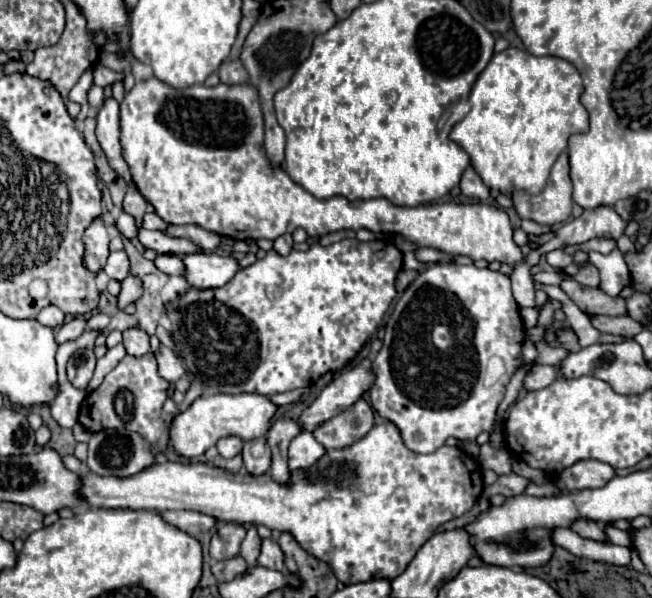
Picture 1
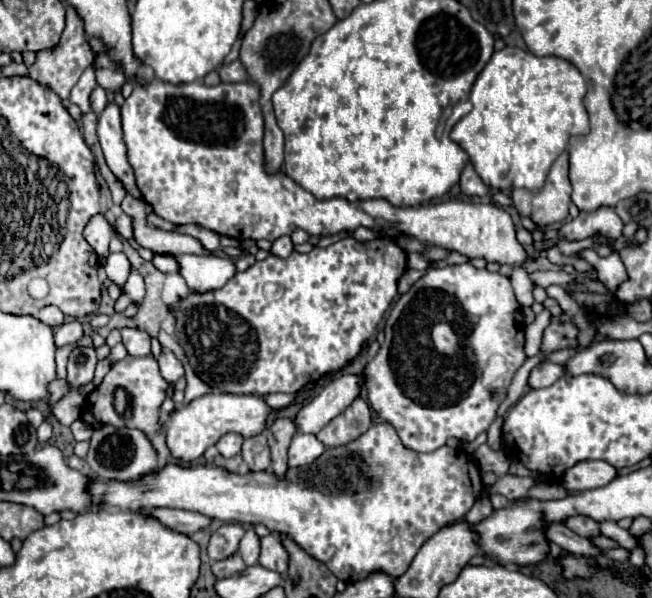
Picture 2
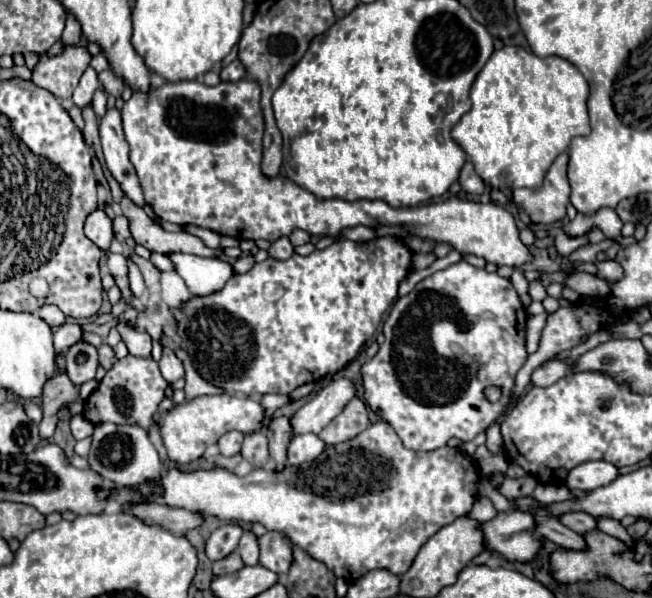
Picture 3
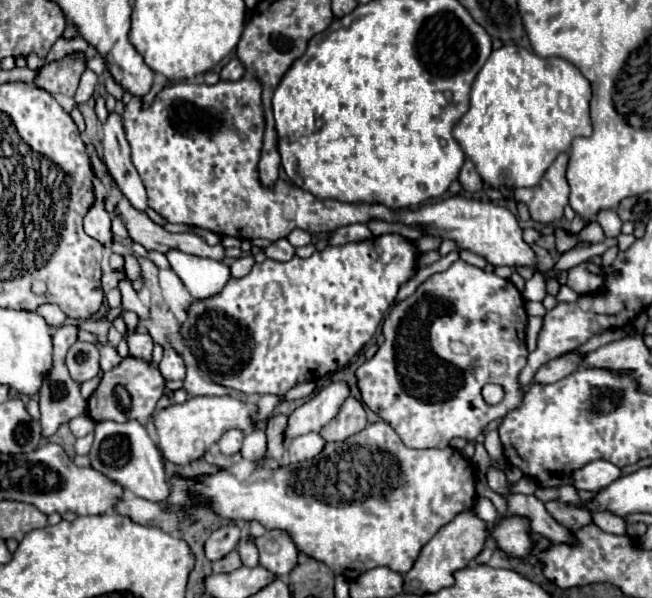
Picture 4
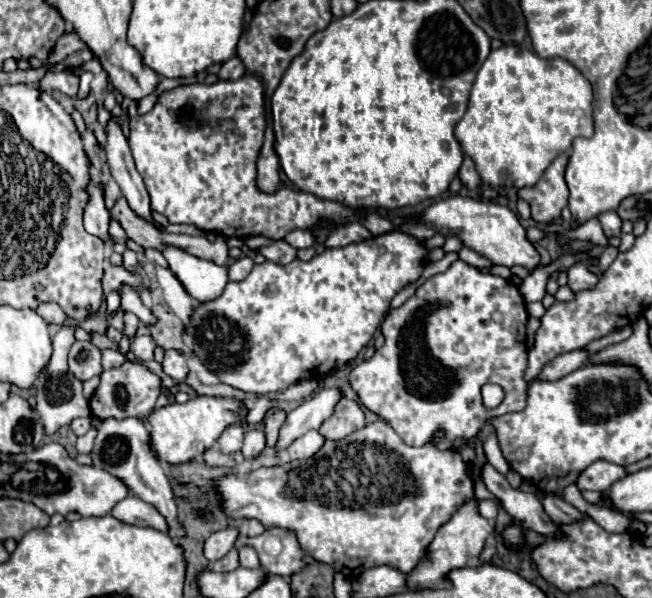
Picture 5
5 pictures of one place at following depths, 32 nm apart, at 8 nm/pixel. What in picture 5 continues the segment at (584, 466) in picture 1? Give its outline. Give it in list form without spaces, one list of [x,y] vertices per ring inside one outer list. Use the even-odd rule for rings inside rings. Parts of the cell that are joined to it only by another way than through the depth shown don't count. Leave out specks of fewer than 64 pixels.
[[[596,460],[584,472],[580,472],[580,476],[576,480],[576,486],[580,490],[598,490],[598,492],[604,492],[616,480],[620,480],[622,476],[626,476],[622,466],[606,462],[606,460]]]

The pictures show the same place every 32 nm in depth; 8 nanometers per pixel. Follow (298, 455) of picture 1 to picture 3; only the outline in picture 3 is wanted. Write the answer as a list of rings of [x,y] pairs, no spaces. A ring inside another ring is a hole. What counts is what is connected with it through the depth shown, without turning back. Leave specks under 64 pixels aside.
[[[300,434],[290,440],[288,446],[288,464],[312,462],[316,456],[324,452],[326,444],[316,434]]]

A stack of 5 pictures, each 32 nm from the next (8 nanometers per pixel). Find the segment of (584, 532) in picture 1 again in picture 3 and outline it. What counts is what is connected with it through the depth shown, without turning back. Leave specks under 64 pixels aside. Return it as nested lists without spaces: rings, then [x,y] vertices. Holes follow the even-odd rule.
[[[568,512],[560,518],[560,522],[568,528],[572,528],[576,534],[584,534],[596,528],[596,520],[584,512]]]

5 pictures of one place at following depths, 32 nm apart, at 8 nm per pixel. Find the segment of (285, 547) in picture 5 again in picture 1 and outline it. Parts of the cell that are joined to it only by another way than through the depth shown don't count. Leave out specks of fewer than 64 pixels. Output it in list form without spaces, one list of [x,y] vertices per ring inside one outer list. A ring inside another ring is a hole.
[[[276,536],[262,540],[262,552],[258,556],[258,566],[284,572],[284,554],[276,542]]]

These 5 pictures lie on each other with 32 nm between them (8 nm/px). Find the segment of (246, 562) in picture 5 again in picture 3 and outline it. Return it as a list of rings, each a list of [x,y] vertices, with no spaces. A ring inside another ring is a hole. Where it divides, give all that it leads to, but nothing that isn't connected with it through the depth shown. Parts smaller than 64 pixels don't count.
[[[246,530],[240,544],[238,544],[238,554],[242,556],[246,566],[256,566],[258,564],[258,538],[252,530]]]

